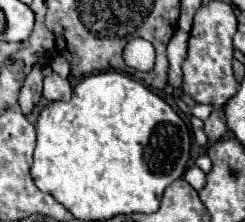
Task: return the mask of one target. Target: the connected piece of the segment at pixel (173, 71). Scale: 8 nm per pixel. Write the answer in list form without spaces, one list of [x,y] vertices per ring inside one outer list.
[[[176,29],[170,43],[168,43],[168,61],[170,61],[170,85],[180,87],[182,85],[182,61],[188,51],[188,33],[182,33],[182,29]]]

